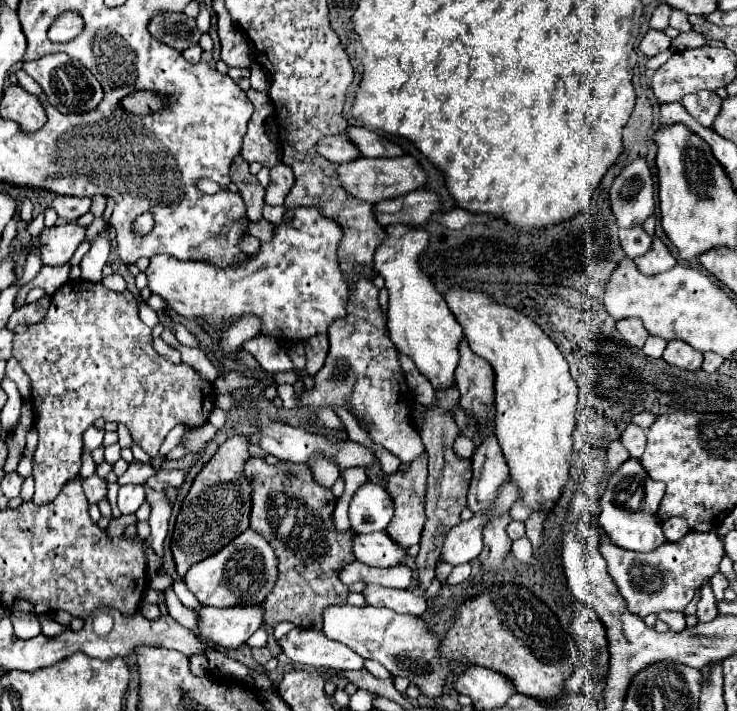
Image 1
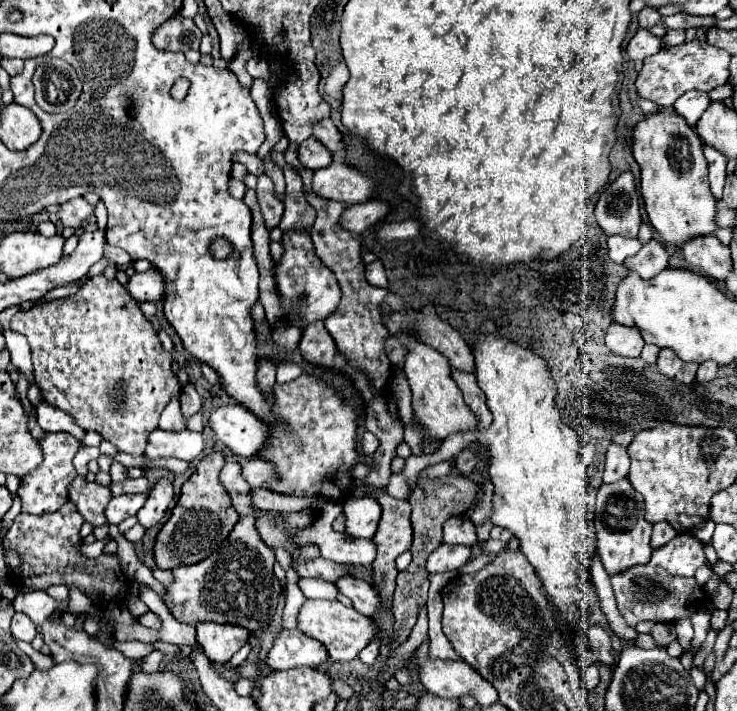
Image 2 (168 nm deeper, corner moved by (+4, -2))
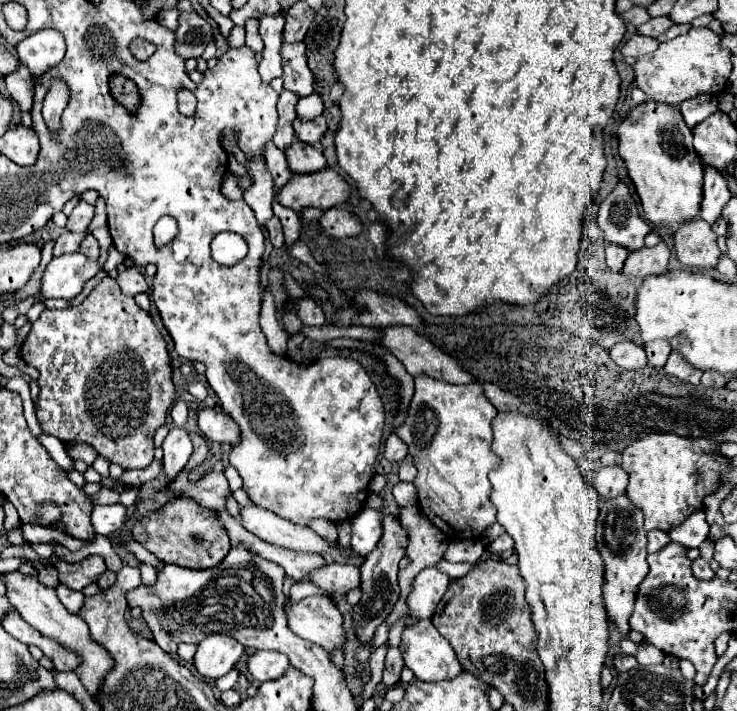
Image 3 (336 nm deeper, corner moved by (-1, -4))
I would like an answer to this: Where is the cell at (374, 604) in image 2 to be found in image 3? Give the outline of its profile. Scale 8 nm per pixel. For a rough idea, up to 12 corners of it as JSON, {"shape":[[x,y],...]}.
{"shape":[[328,563],[310,581],[340,595],[360,585],[352,563]]}

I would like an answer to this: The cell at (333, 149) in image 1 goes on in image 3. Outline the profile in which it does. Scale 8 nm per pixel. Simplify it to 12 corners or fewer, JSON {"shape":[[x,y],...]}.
{"shape":[[294,141],[284,155],[292,173],[326,167],[322,151]]}

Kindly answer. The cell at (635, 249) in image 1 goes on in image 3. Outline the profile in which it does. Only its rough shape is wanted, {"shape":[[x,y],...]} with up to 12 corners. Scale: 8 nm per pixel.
{"shape":[[606,245],[606,263],[610,271],[620,273],[628,251]]}

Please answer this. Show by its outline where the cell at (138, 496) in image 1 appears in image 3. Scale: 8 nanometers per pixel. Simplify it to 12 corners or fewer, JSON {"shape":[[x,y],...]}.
{"shape":[[96,505],[92,527],[96,535],[112,535],[126,521],[126,507]]}

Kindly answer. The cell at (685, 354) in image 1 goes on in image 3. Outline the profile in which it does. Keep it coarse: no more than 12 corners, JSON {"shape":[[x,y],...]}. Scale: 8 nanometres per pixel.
{"shape":[[672,351],[664,369],[668,375],[700,385],[702,371]]}

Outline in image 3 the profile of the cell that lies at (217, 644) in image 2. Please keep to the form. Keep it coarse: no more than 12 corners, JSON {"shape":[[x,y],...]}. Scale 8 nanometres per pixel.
{"shape":[[208,635],[194,653],[206,679],[226,675],[244,655],[228,635]]}

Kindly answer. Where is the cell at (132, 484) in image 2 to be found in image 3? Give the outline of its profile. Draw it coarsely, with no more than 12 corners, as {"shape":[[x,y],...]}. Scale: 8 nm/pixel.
{"shape":[[100,489],[90,499],[94,505],[118,503],[118,493]]}

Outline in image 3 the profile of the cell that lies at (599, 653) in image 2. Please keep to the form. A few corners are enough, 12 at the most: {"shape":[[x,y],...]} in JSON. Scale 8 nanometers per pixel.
{"shape":[[630,655],[614,659],[616,671],[632,671],[638,661]]}

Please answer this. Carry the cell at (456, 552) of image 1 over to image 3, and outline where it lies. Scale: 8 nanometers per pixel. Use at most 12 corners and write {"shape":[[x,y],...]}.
{"shape":[[422,569],[406,597],[406,617],[390,629],[386,647],[398,647],[414,619],[430,619],[450,577]]}

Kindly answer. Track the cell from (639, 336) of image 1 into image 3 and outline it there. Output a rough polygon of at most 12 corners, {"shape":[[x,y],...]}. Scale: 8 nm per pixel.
{"shape":[[628,341],[610,349],[610,359],[626,371],[648,365],[644,349]]}

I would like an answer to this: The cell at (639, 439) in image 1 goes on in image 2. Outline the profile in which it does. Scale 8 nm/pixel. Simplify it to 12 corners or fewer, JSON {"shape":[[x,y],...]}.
{"shape":[[627,447],[607,449],[603,483],[615,483],[629,473]]}

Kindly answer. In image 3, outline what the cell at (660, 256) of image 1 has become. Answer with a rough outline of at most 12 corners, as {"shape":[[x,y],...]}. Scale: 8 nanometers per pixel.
{"shape":[[666,243],[632,251],[626,277],[660,275],[670,251]]}

